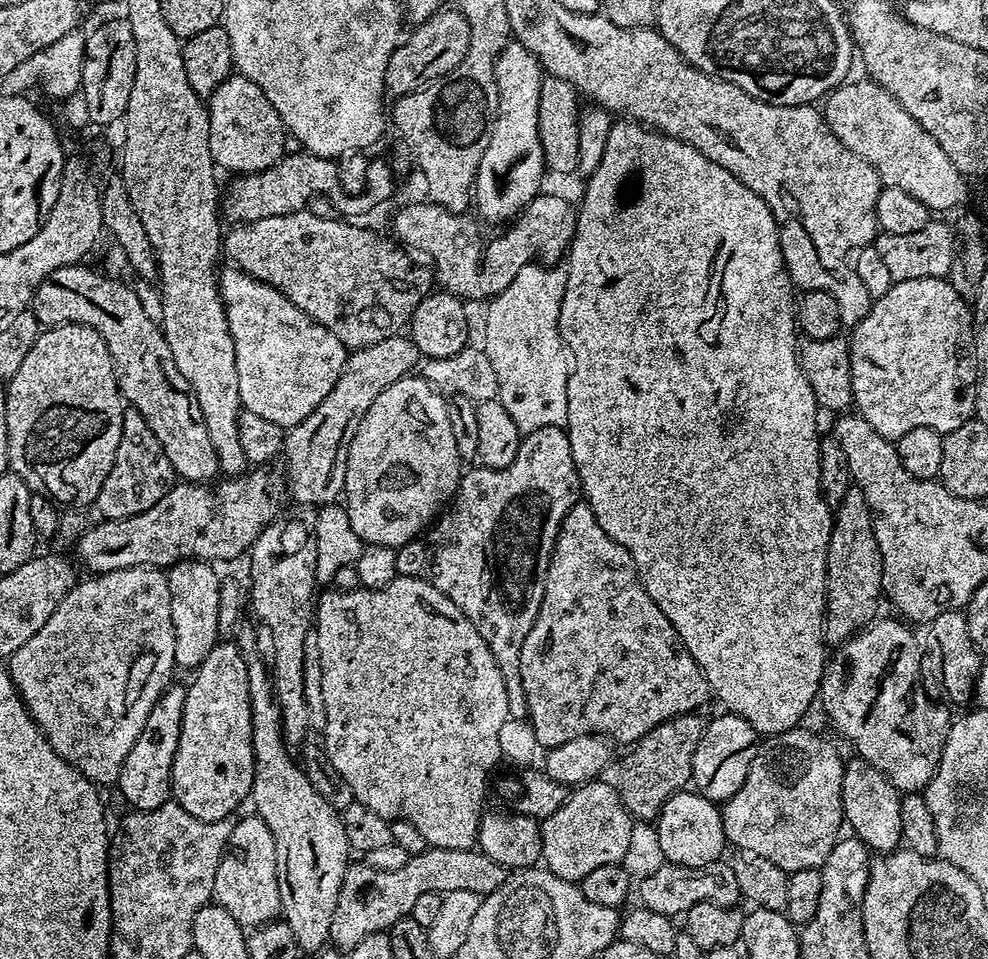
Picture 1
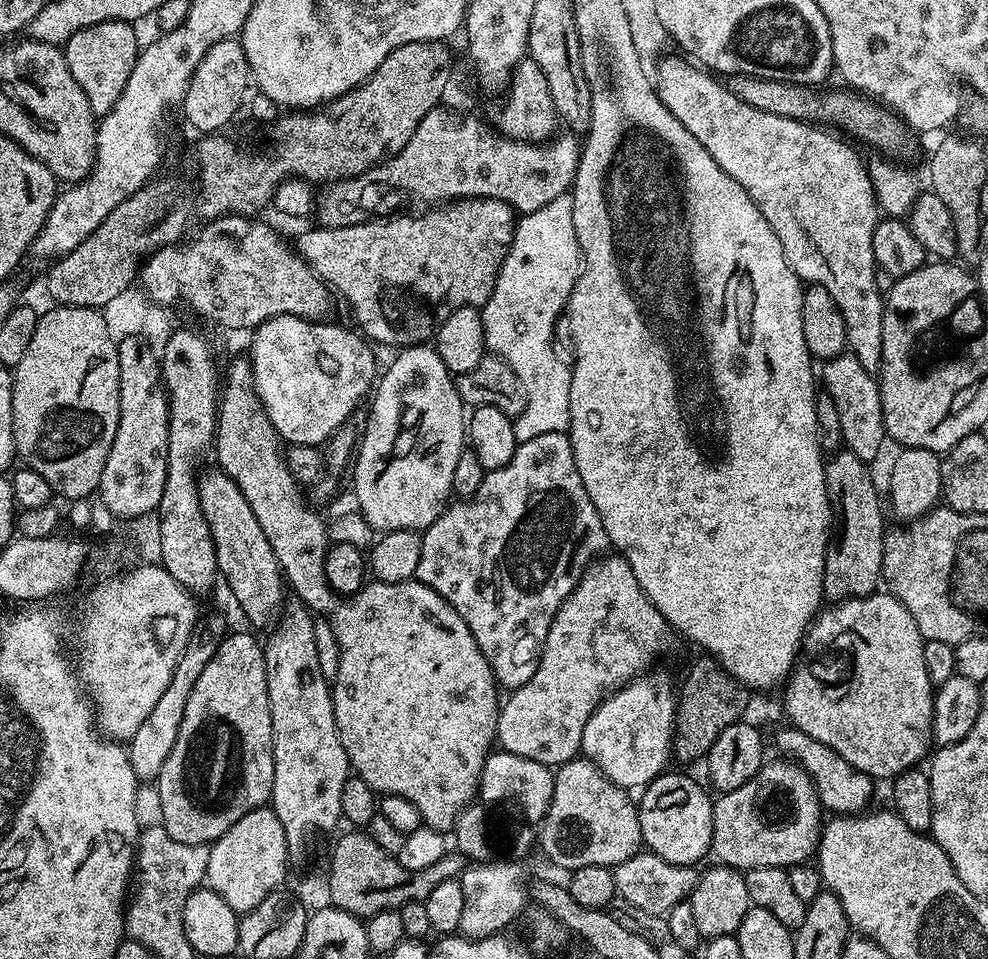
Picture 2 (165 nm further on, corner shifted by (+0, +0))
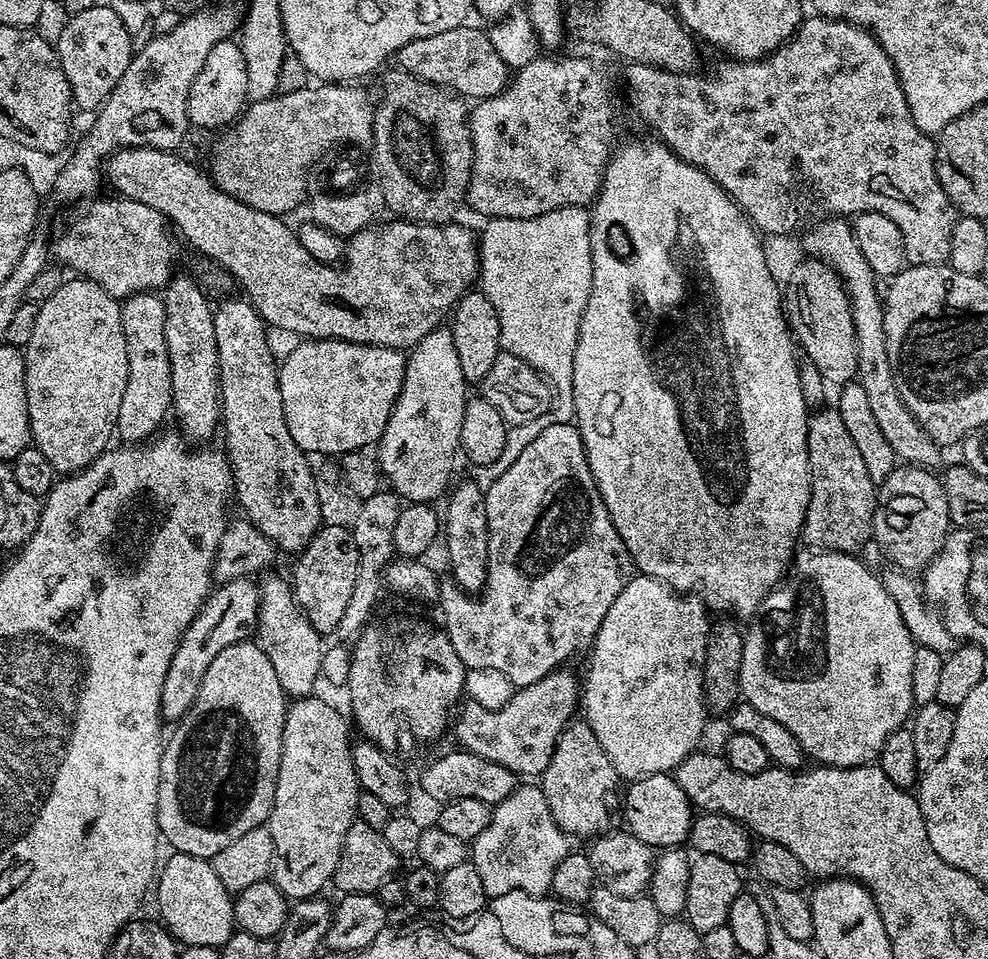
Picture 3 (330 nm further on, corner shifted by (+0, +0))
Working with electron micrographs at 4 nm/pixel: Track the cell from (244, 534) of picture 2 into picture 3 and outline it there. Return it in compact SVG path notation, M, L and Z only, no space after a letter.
M268 576L259 581L260 609L256 619L255 639L260 649L270 658L270 666L274 666L274 674L278 674L278 682L282 686L285 697L299 698L313 695L316 682L321 679L320 667L326 649L321 633L310 626L304 611L296 605L295 591L287 579L275 580Z

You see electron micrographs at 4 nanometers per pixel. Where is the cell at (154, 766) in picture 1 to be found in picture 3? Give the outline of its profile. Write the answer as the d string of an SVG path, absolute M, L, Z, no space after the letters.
M237 576L209 591L208 599L174 650L174 658L170 658L170 670L166 670L166 682L162 682L160 699L160 715L165 721L179 722L187 714L206 670L210 670L210 662L214 662L214 658L218 658L226 646L234 646L239 640L249 639L255 633L259 609L260 589L255 579Z

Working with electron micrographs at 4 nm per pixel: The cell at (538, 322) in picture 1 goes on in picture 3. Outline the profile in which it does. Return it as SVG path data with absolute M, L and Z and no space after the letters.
M568 207L550 210L534 218L492 218L487 221L484 233L479 233L478 247L480 249L480 270L478 273L478 288L490 298L494 311L498 314L500 327L501 349L526 362L535 372L540 373L548 381L554 399L552 407L544 416L534 418L534 422L526 422L509 427L506 438L506 450L498 454L494 462L483 465L479 469L479 479L491 482L502 478L516 459L522 455L522 450L546 430L551 424L573 423L576 407L572 401L572 383L574 382L574 356L576 343L580 337L582 314L586 310L586 302L590 298L592 285L592 251L590 250L590 212L587 207Z

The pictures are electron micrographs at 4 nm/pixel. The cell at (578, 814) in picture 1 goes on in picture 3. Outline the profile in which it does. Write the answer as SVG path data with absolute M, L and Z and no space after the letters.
M583 718L573 719L556 739L550 766L546 766L542 777L542 787L546 802L550 802L550 814L554 814L554 822L569 837L602 836L613 831L615 824L612 823L621 815L620 776L614 766L610 766L610 758L606 758L598 738L594 738L594 730L590 730L588 721Z

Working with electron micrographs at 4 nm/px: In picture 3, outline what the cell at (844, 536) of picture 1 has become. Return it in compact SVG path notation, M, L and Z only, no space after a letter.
M825 406L809 415L808 461L812 471L812 497L808 503L806 518L804 519L803 543L808 543L805 545L816 550L859 553L861 551L859 548L867 540L869 543L873 539L872 523L876 513L878 486L866 471L866 462L862 459L862 453L847 432L840 413L836 411L835 407Z

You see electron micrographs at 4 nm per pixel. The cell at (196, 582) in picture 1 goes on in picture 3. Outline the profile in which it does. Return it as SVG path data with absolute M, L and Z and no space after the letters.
M173 275L162 289L166 310L166 350L170 354L172 383L171 411L176 412L179 431L189 441L204 442L222 424L220 398L220 367L218 346L214 342L213 305L208 305L204 292L188 276Z

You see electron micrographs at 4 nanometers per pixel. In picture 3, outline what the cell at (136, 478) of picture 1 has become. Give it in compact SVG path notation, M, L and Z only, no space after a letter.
M139 292L137 296L129 296L121 303L120 317L122 334L126 334L128 377L126 391L122 393L122 406L118 406L115 435L124 439L121 441L135 446L153 439L161 431L160 423L163 422L164 415L169 415L172 403L164 301L151 292Z

